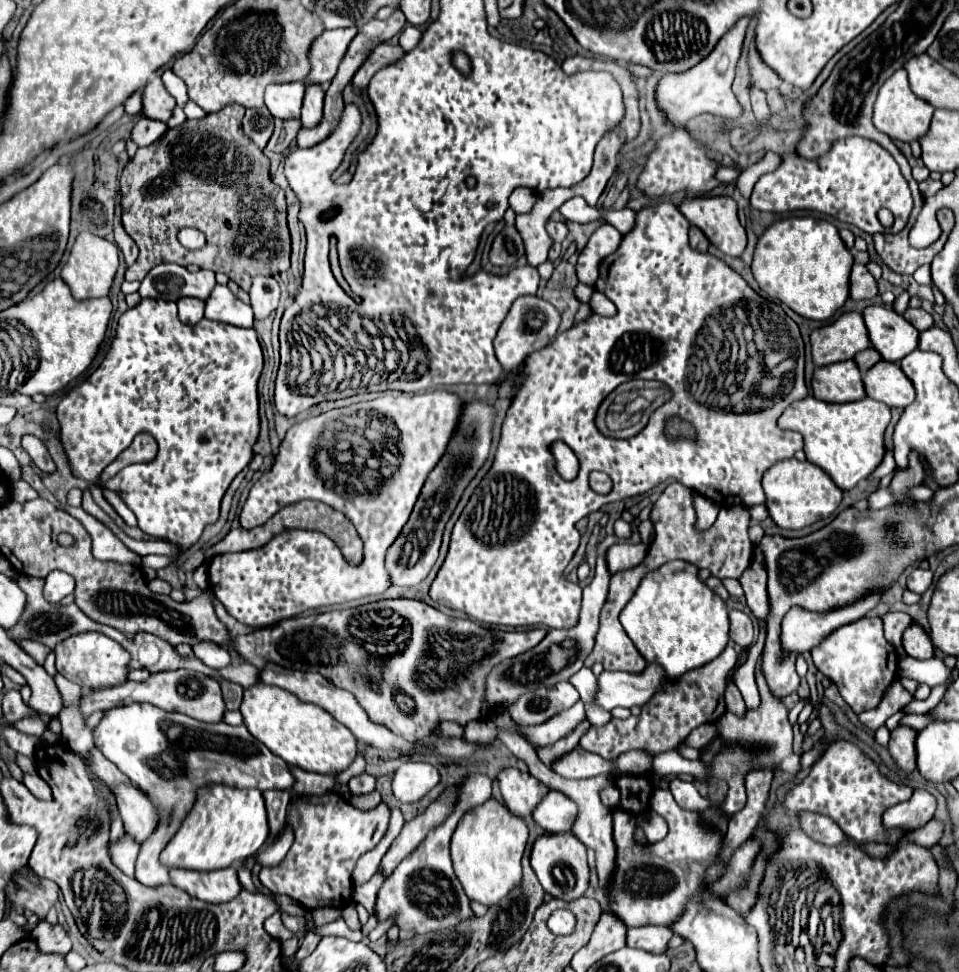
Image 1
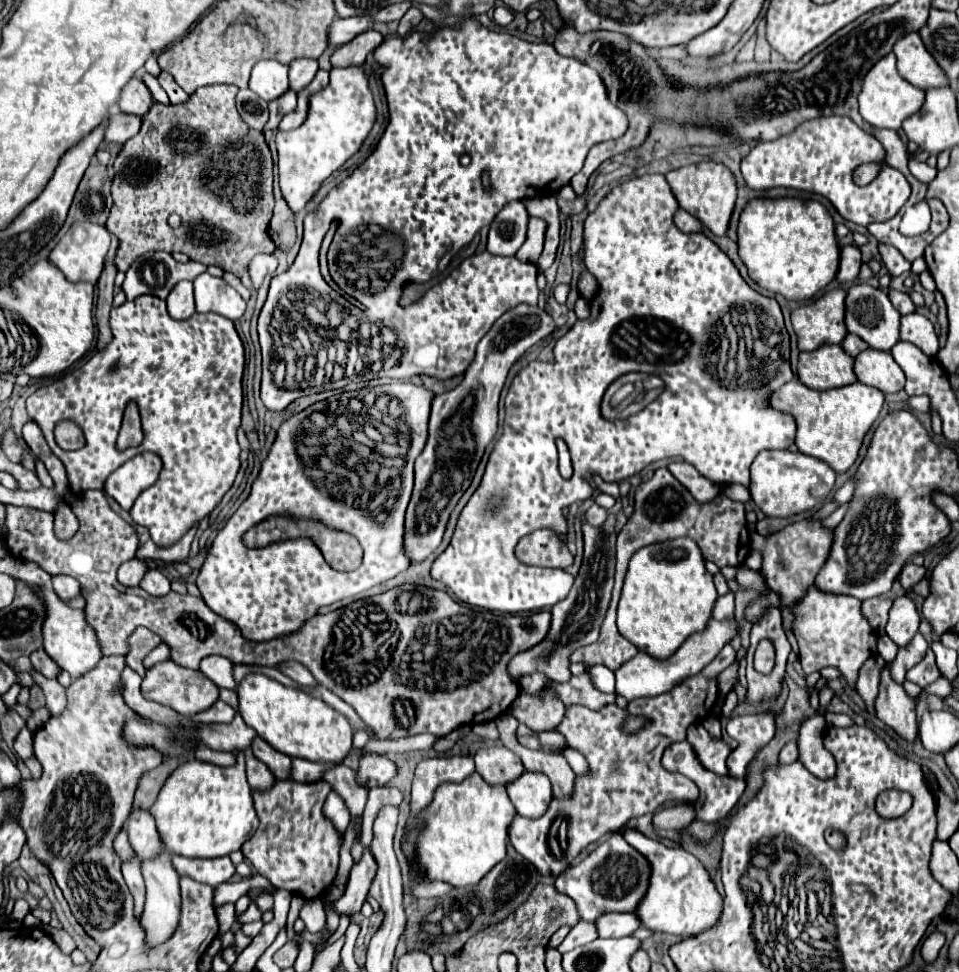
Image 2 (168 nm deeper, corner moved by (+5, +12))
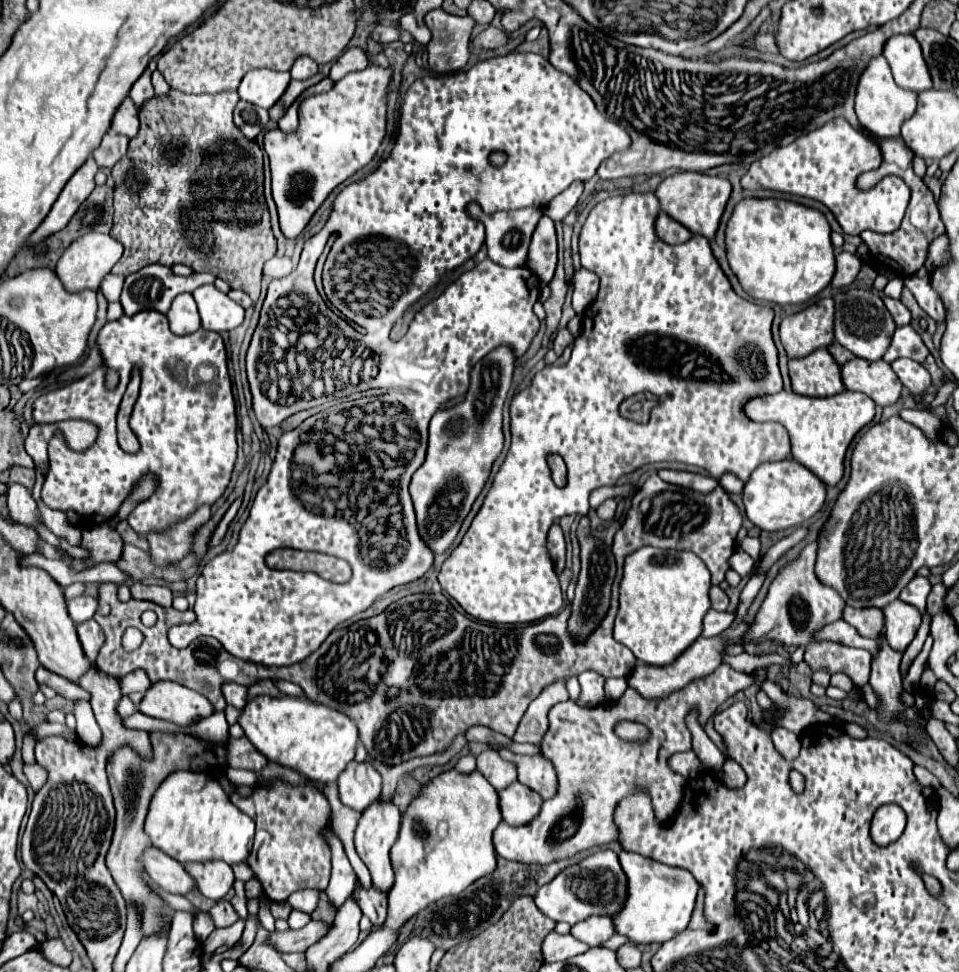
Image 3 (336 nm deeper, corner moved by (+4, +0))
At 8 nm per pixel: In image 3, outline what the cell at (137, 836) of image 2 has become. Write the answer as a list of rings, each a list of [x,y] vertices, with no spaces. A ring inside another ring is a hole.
[[[148,848],[144,858],[144,868],[148,876],[166,892],[170,894],[188,894],[190,890],[196,888],[196,882],[192,882],[192,876],[184,870],[184,866],[170,856],[162,854],[158,848]]]

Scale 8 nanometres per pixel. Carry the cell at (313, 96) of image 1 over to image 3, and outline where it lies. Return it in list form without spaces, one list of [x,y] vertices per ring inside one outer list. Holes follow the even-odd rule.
[[[308,56],[296,58],[296,62],[290,68],[290,74],[292,74],[294,80],[306,80],[306,78],[314,76],[316,72],[318,72],[318,64],[312,58],[308,58]]]

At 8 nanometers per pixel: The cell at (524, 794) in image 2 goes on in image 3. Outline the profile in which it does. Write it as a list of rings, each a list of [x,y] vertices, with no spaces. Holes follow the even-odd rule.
[[[512,782],[504,790],[500,790],[498,796],[500,796],[498,804],[500,804],[502,820],[510,826],[528,824],[540,812],[542,806],[540,794],[536,794],[532,788],[520,782]]]

